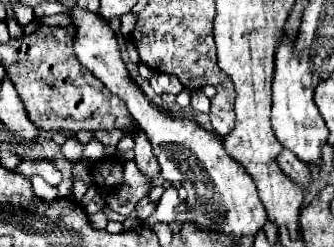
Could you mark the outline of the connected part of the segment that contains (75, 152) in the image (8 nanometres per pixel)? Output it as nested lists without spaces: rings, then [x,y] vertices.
[[[73,137],[73,139],[67,139],[67,141],[61,145],[63,155],[65,155],[67,159],[71,159],[71,161],[79,161],[83,149],[85,149],[85,145],[81,145],[79,141],[75,141],[75,137]]]

